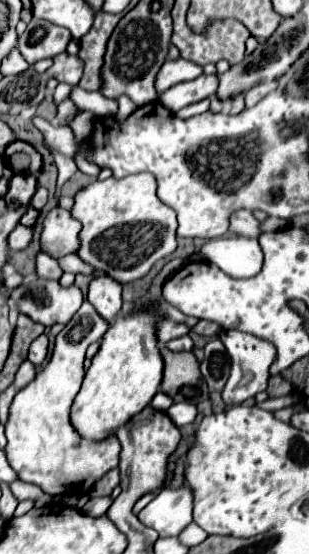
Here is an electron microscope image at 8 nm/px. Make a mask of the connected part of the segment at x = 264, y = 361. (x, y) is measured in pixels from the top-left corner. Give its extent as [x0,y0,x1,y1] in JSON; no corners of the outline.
[219,331,277,405]

